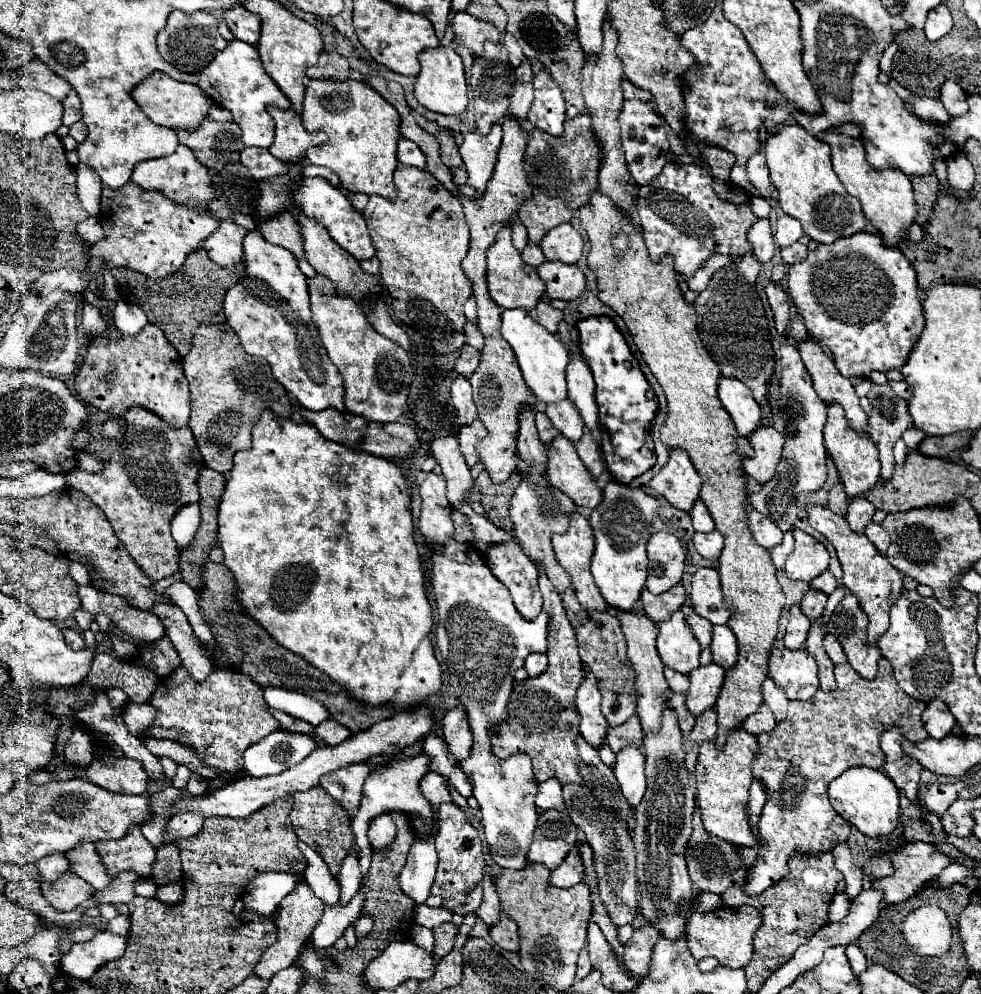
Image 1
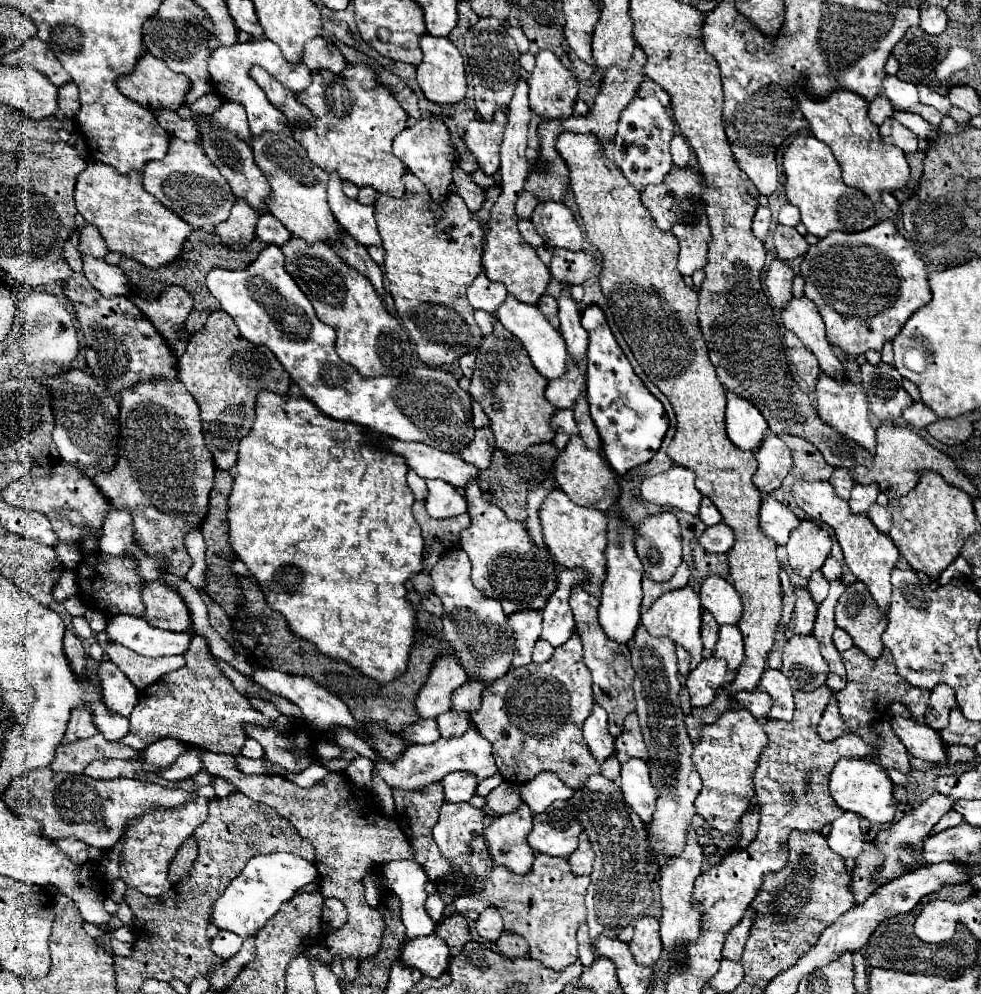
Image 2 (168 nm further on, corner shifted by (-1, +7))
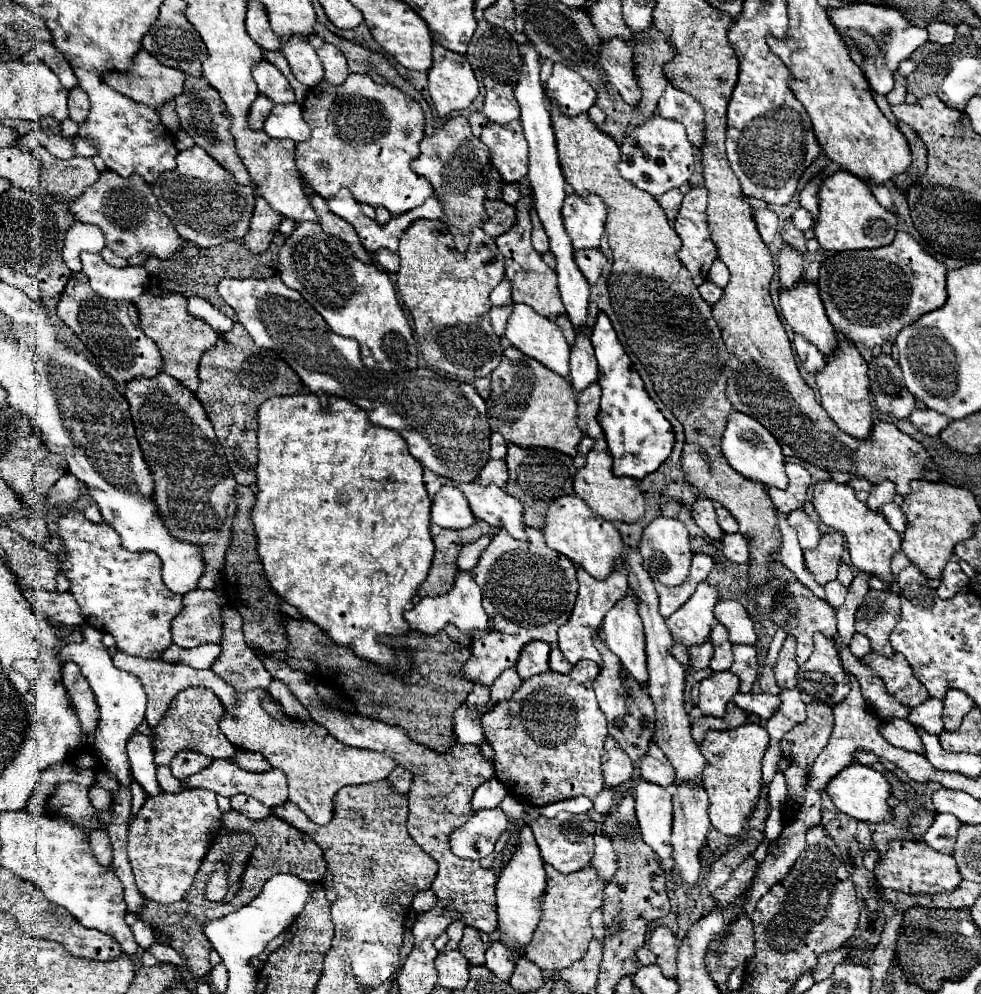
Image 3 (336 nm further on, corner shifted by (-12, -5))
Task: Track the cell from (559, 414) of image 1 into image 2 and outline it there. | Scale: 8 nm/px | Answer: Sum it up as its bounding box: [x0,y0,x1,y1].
[545,358,585,408]

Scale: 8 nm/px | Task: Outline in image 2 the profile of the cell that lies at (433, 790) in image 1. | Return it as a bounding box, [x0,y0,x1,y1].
[443,772,477,802]

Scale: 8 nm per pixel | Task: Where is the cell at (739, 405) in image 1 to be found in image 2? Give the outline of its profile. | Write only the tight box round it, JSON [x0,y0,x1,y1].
[725,392,771,452]

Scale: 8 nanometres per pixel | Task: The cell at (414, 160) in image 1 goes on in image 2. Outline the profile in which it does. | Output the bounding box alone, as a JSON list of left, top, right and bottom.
[393,118,459,206]

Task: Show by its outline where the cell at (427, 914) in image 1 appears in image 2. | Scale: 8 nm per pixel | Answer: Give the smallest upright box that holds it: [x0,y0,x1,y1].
[453,854,591,970]

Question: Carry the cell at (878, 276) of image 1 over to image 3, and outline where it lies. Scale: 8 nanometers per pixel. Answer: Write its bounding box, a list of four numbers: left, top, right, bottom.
[816,232,946,348]

